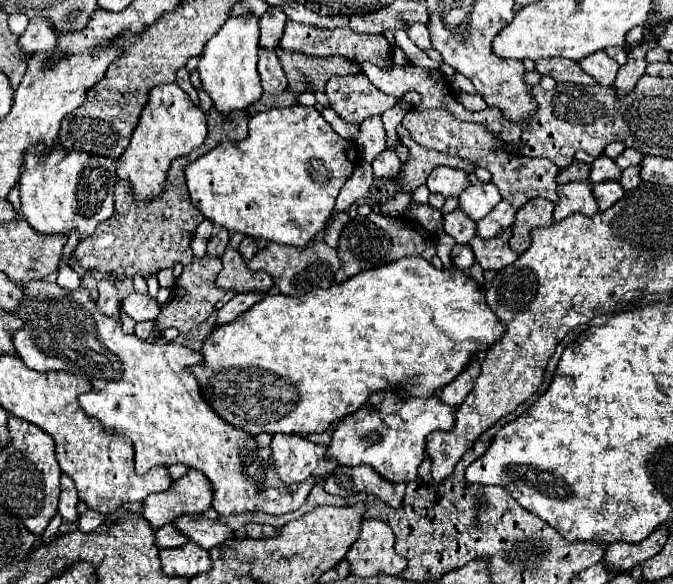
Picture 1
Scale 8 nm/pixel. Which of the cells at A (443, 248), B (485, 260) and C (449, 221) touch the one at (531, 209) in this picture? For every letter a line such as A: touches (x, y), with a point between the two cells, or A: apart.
A: apart
B: touches (509, 245)
C: apart

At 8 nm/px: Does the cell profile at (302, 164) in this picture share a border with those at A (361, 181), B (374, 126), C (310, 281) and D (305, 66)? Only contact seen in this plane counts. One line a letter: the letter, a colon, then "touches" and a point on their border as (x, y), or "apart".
A: touches (341, 187)
B: touches (357, 151)
C: touches (286, 244)
D: touches (279, 106)

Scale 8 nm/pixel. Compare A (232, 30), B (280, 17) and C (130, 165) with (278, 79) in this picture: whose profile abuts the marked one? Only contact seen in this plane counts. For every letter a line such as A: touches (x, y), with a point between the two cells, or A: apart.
A: touches (258, 71)
B: touches (267, 47)
C: apart

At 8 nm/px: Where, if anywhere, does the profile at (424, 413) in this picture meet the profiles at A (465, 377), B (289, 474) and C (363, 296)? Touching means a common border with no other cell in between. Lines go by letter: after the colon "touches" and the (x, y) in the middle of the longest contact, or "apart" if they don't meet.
A: touches (445, 401)
B: touches (330, 458)
C: touches (386, 388)

